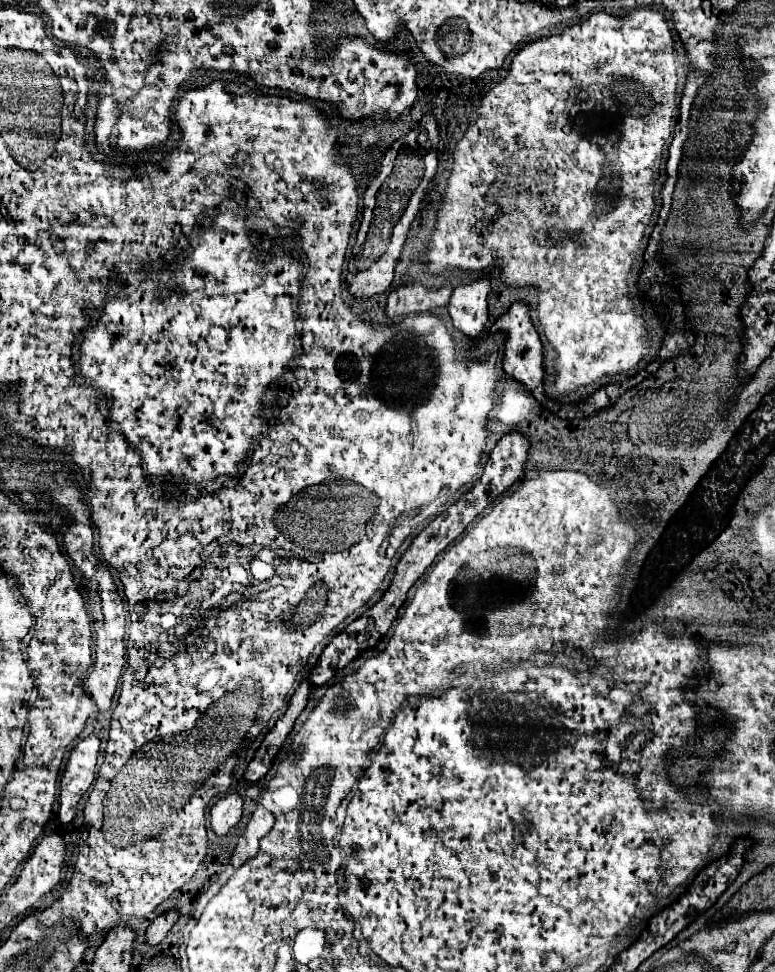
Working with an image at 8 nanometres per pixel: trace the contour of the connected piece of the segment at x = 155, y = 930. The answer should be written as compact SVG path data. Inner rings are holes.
M170 910L170 912L166 912L166 914L158 916L156 920L152 920L152 924L150 924L150 926L148 926L148 930L146 930L144 942L146 942L146 944L150 944L150 946L160 944L160 942L166 938L168 930L176 924L176 920L178 920L178 914L176 914L174 910Z

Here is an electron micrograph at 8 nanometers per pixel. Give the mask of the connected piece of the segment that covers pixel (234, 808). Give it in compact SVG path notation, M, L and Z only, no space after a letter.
M238 794L220 798L210 810L210 824L216 836L226 836L242 818L242 800Z

